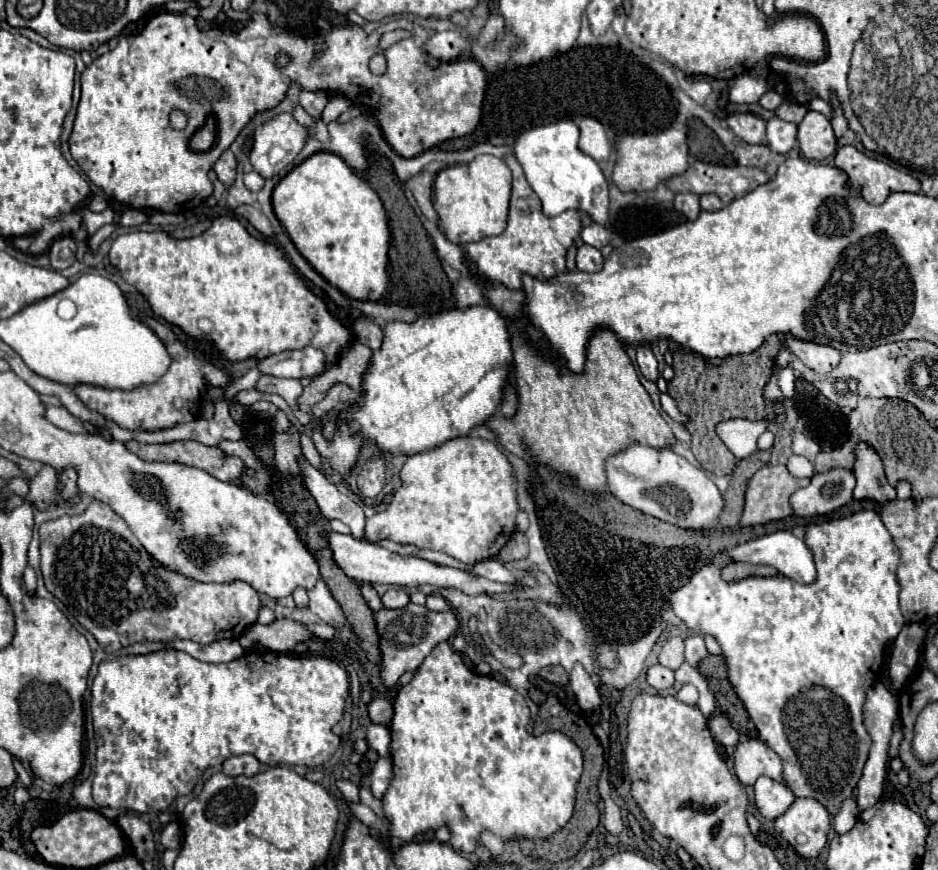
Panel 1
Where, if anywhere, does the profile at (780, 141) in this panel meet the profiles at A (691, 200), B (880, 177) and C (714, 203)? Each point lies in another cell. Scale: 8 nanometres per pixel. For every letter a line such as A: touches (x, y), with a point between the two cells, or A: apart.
A: apart
B: apart
C: apart

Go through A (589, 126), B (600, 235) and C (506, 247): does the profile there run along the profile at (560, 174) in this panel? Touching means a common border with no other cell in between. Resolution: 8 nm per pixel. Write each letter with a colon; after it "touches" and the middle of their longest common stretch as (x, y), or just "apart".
A: touches (580, 148)
B: touches (601, 224)
C: touches (536, 193)

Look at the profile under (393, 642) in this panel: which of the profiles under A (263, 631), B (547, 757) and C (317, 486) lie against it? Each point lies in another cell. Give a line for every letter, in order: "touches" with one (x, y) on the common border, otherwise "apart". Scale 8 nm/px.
A: apart
B: touches (430, 652)
C: apart

